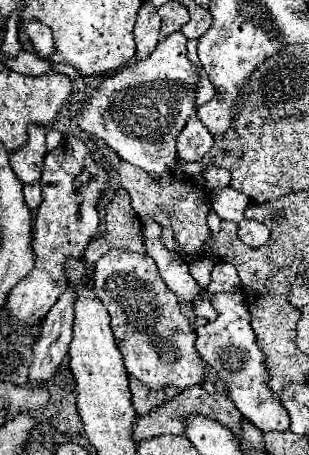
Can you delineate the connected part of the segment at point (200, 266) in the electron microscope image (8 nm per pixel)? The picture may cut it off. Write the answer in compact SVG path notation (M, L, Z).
M206 255L196 259L192 265L190 265L190 275L196 279L196 283L206 289L206 285L210 283L210 271L214 267L214 261L210 261Z

